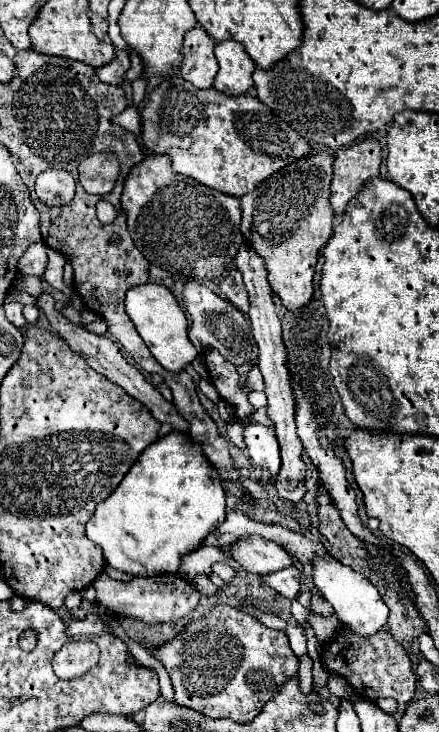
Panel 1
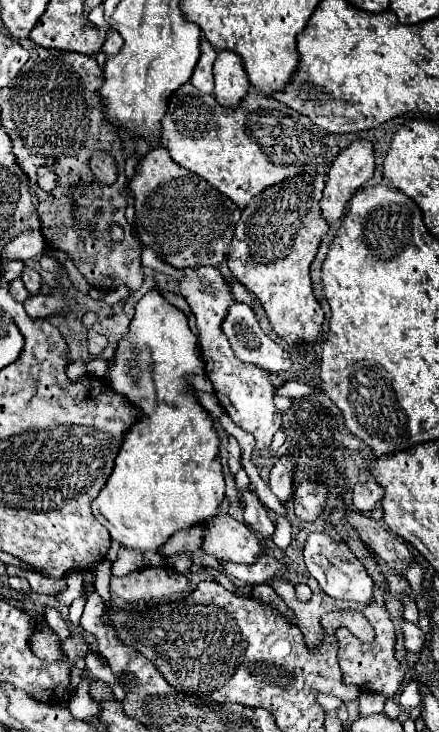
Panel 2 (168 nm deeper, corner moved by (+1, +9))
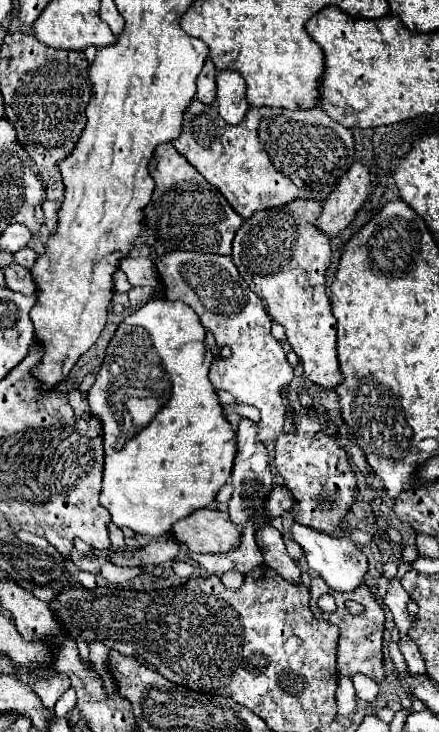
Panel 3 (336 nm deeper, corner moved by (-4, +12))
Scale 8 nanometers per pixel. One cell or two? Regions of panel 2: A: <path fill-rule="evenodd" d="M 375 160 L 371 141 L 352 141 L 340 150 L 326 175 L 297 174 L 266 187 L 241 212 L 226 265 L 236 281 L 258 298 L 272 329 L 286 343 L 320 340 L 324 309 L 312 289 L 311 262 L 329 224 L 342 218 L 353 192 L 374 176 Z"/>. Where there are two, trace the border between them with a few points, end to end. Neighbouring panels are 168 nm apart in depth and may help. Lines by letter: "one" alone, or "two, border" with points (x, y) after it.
A: two, border (326, 174), (327, 179), (318, 205), (322, 217), (328, 224)

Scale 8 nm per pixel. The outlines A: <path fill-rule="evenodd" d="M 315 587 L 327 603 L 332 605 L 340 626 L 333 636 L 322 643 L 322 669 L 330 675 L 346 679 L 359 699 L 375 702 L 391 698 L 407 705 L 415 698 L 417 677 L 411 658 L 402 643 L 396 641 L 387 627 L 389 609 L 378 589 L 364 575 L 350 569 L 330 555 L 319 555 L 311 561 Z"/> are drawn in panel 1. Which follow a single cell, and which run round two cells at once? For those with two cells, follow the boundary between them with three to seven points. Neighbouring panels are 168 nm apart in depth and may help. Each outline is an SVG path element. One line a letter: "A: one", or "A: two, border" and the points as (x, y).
A: two, border (340, 625), (346, 625), (354, 632), (365, 635), (373, 634), (385, 626)

